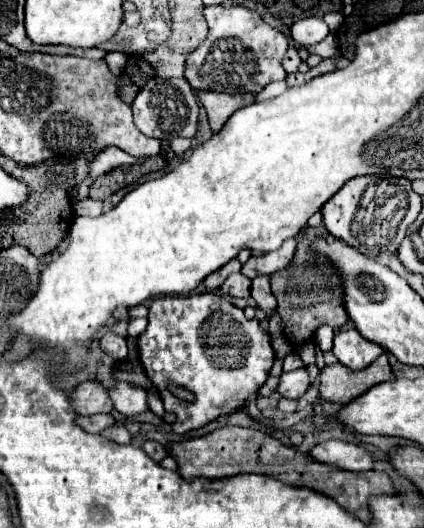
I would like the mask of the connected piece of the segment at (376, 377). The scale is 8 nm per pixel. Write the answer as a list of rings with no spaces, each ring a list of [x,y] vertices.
[[[382,353],[372,365],[360,371],[352,371],[340,363],[326,365],[320,371],[320,397],[324,401],[336,401],[340,405],[346,405],[348,401],[360,397],[370,387],[388,381],[392,377],[388,355]]]

